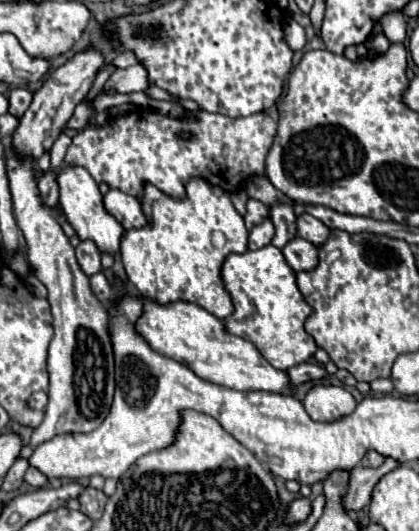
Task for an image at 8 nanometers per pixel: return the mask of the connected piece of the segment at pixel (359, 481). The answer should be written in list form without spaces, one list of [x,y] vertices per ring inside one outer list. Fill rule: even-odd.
[[[387,457],[385,463],[377,469],[367,469],[367,467],[355,467],[351,471],[351,481],[349,481],[349,491],[345,497],[345,507],[349,511],[359,511],[365,505],[369,505],[371,501],[371,491],[377,485],[377,481],[387,475],[389,471],[393,471],[395,467],[399,467],[399,461]]]

